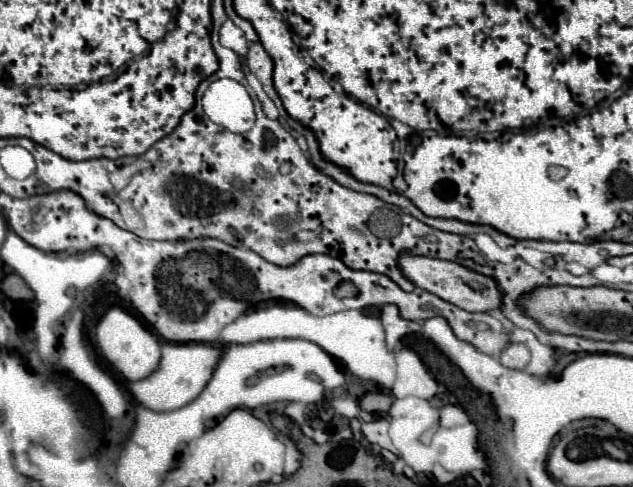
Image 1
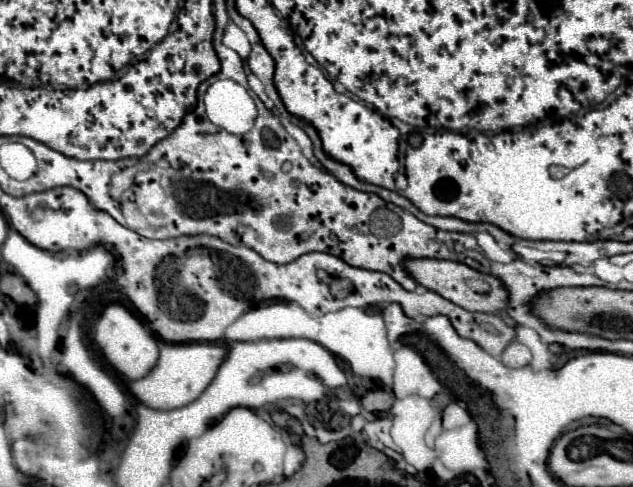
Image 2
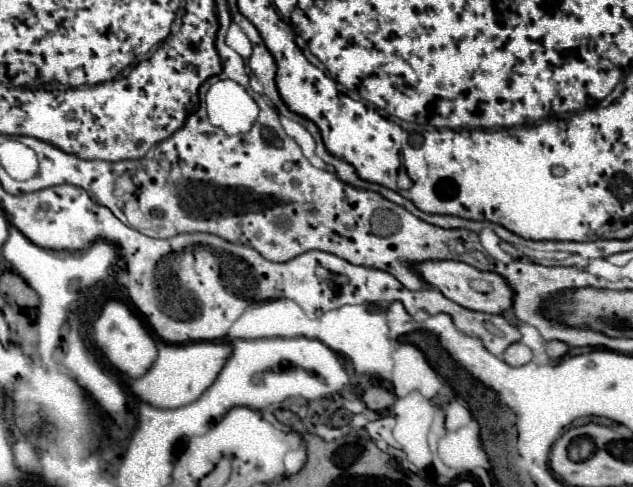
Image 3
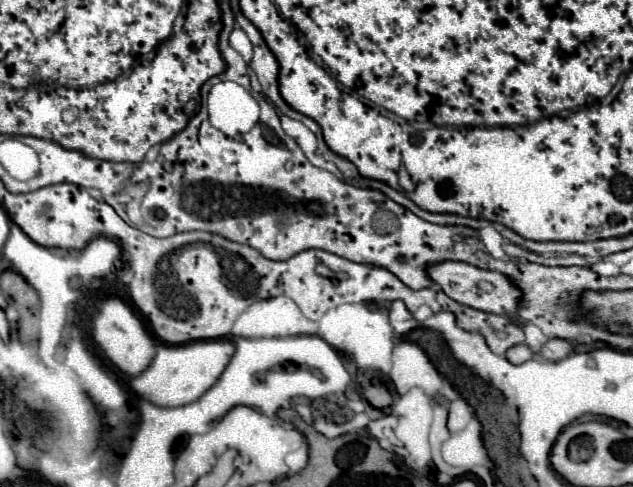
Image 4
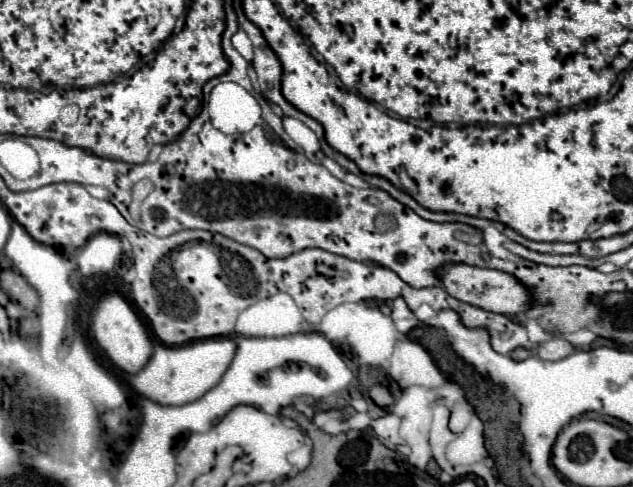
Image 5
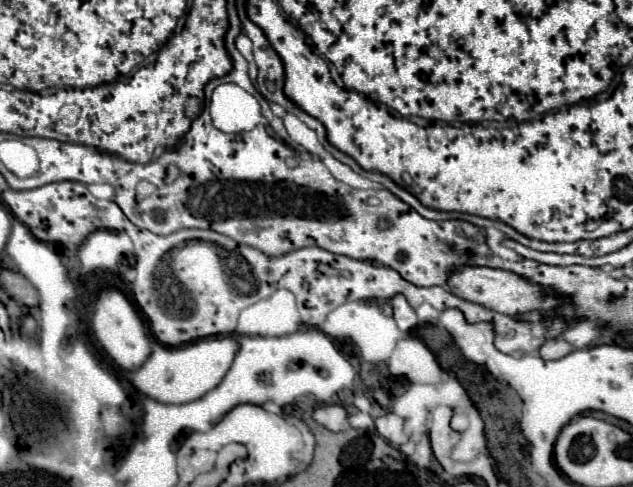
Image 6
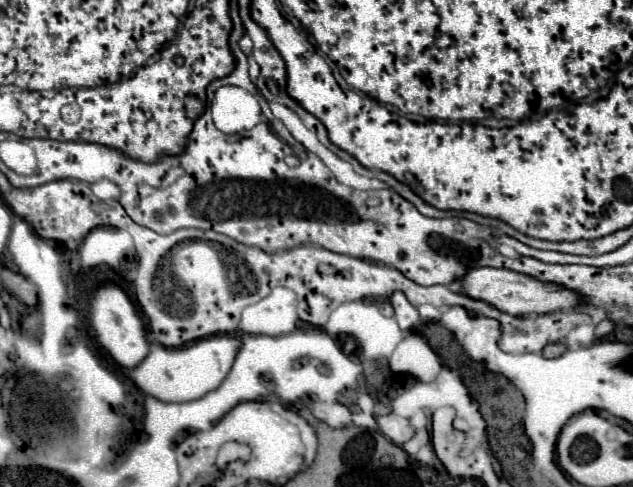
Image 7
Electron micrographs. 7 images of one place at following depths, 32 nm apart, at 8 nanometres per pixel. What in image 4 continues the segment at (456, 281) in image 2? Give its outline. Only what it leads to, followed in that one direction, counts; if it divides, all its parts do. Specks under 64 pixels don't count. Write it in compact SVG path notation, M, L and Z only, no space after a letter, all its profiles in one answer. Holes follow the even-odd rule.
M442 262L428 268L428 274L452 300L476 310L492 314L514 314L516 308L520 308L520 288L516 288L516 284L512 284L512 280L508 280L508 276L502 272L482 270L464 262Z

